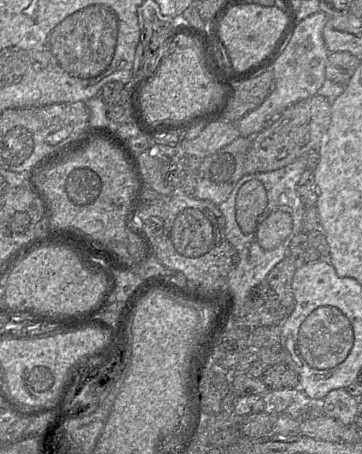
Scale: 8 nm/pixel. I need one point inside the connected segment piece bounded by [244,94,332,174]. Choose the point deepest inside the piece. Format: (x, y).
(300, 127)

